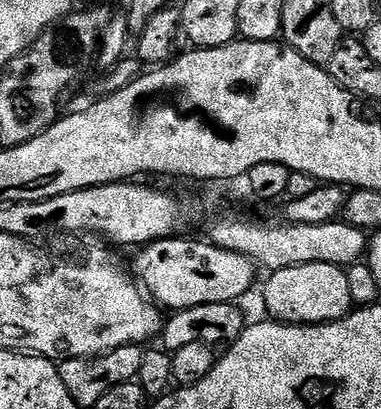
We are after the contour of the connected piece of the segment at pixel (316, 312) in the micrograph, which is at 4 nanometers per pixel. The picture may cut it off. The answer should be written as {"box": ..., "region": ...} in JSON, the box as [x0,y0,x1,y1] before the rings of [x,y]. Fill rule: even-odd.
{"box":[264,263,352,325],"region":[[[306,263],[272,273],[264,285],[264,309],[281,325],[325,325],[340,321],[352,312],[347,272],[330,263]]]}

